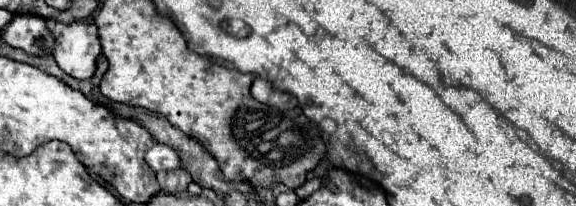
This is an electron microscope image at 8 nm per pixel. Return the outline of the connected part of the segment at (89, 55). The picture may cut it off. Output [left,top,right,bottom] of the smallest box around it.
[47,19,101,79]

